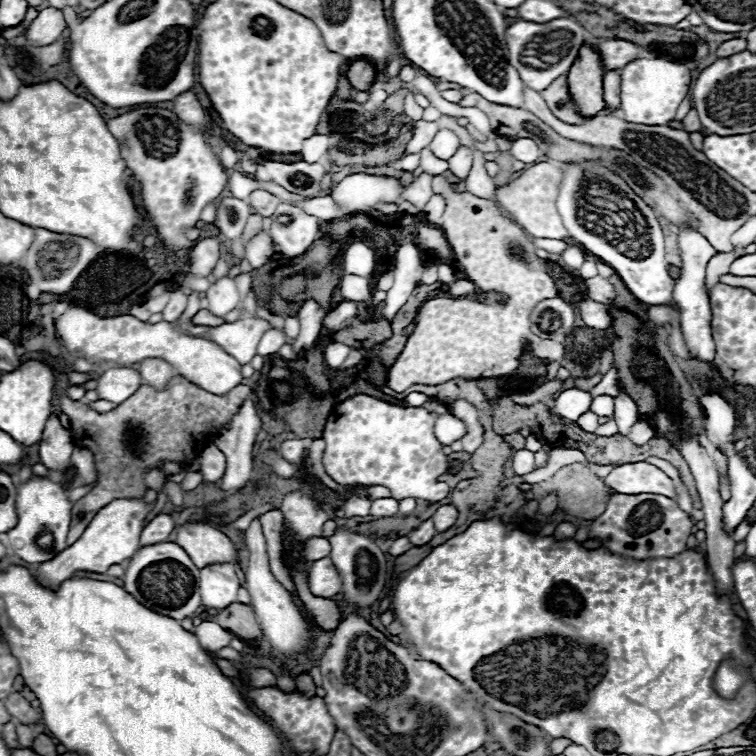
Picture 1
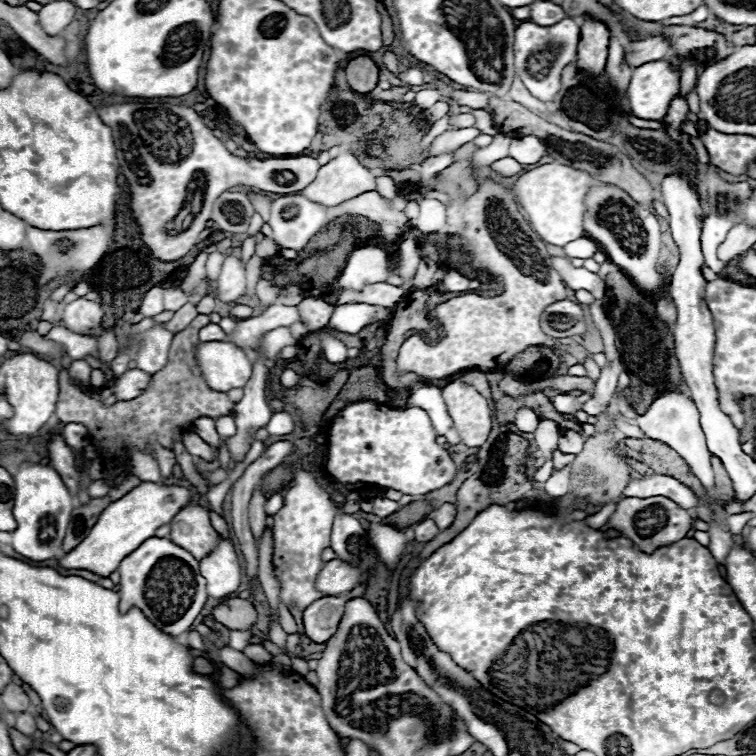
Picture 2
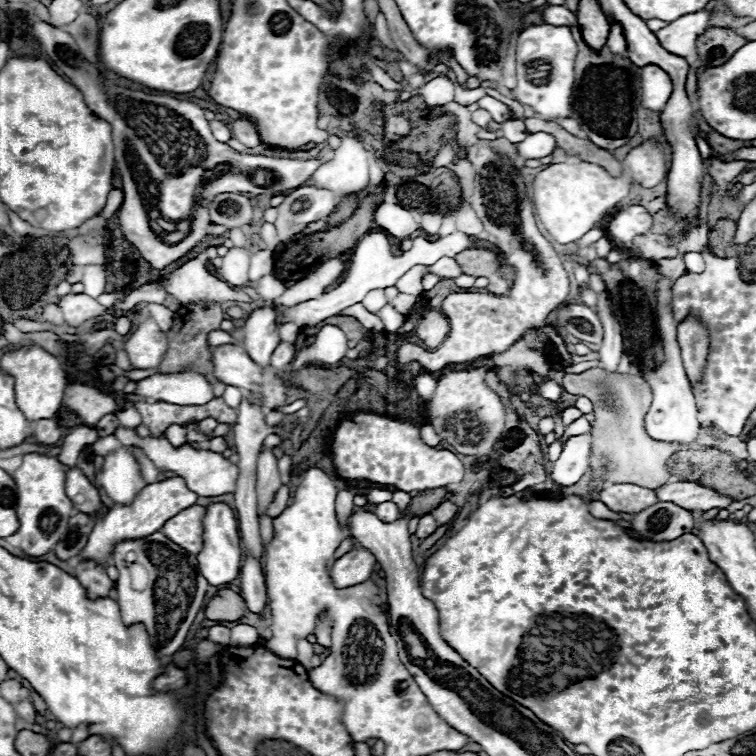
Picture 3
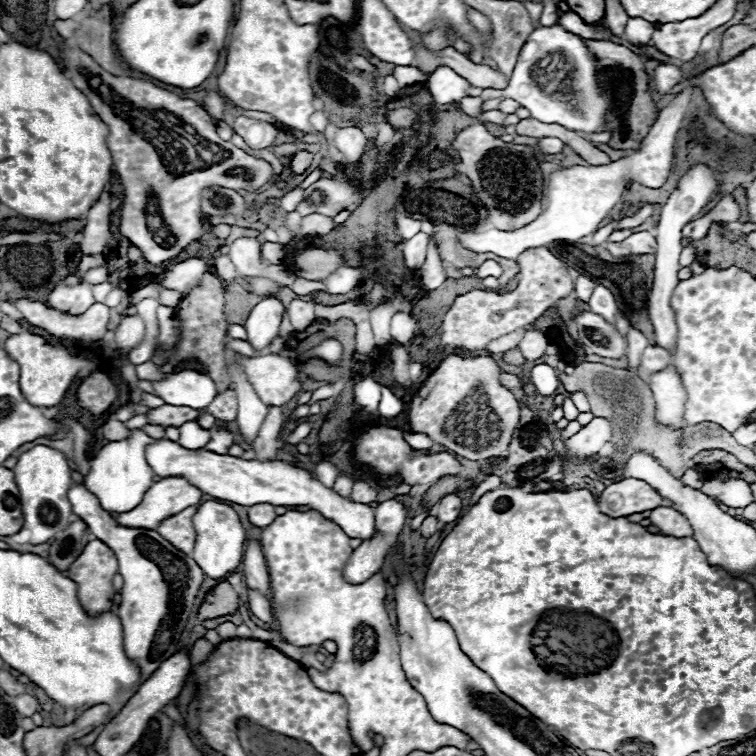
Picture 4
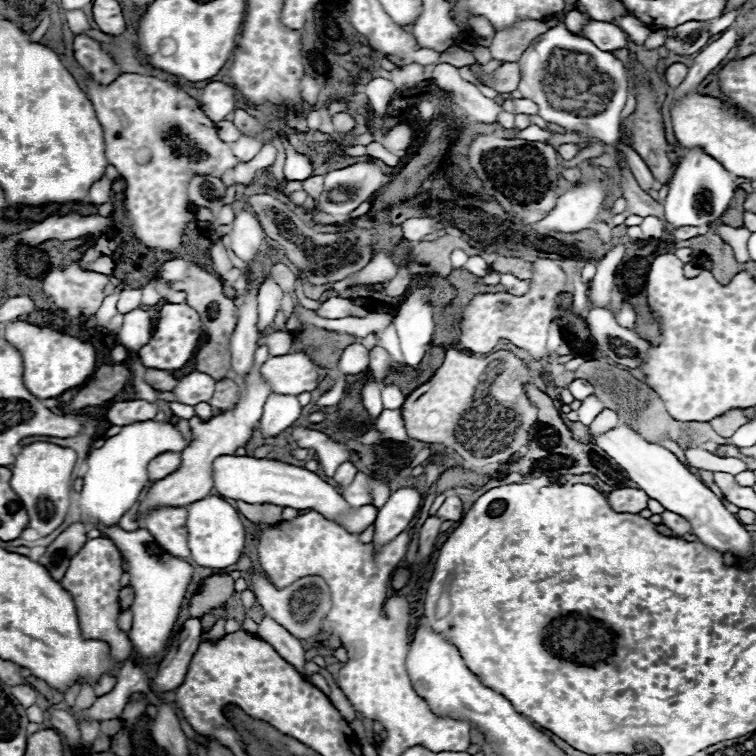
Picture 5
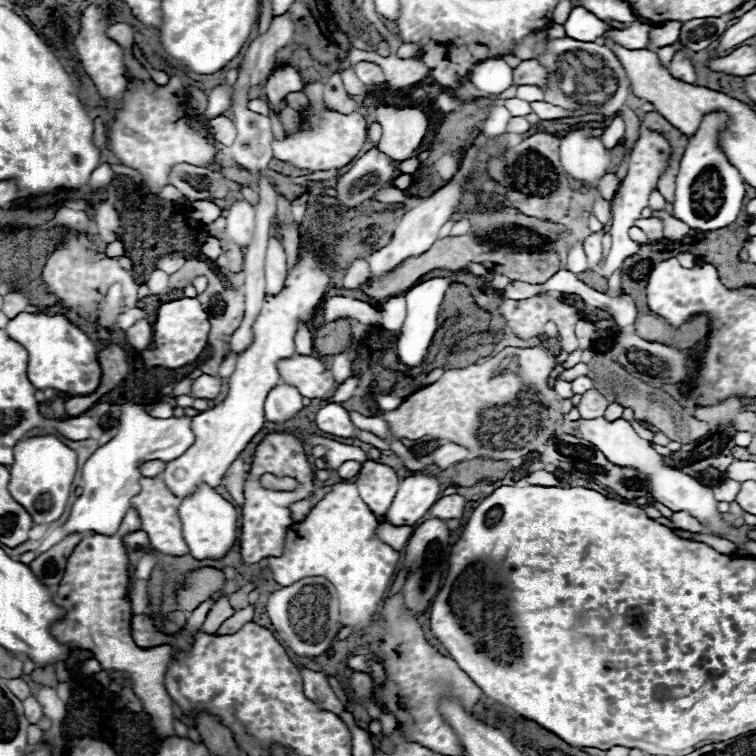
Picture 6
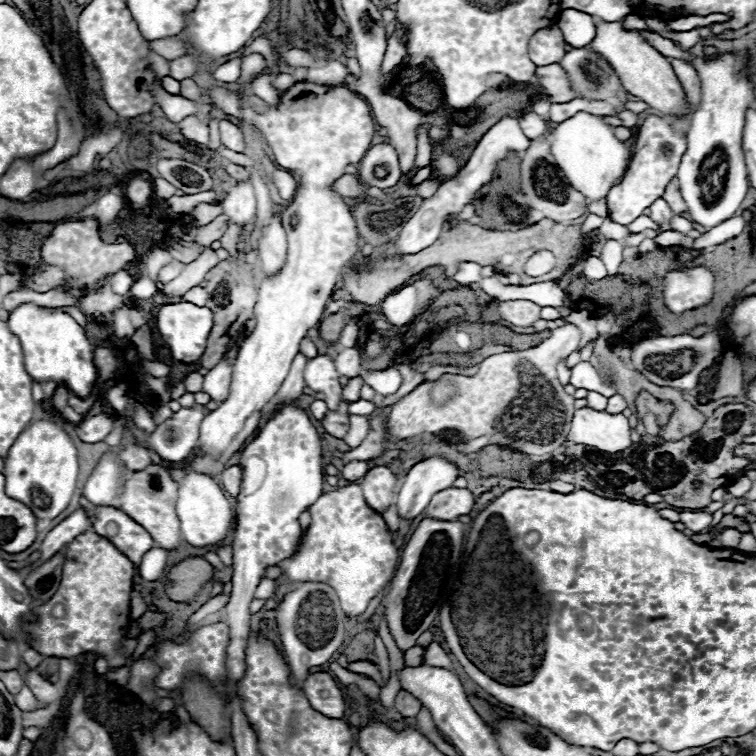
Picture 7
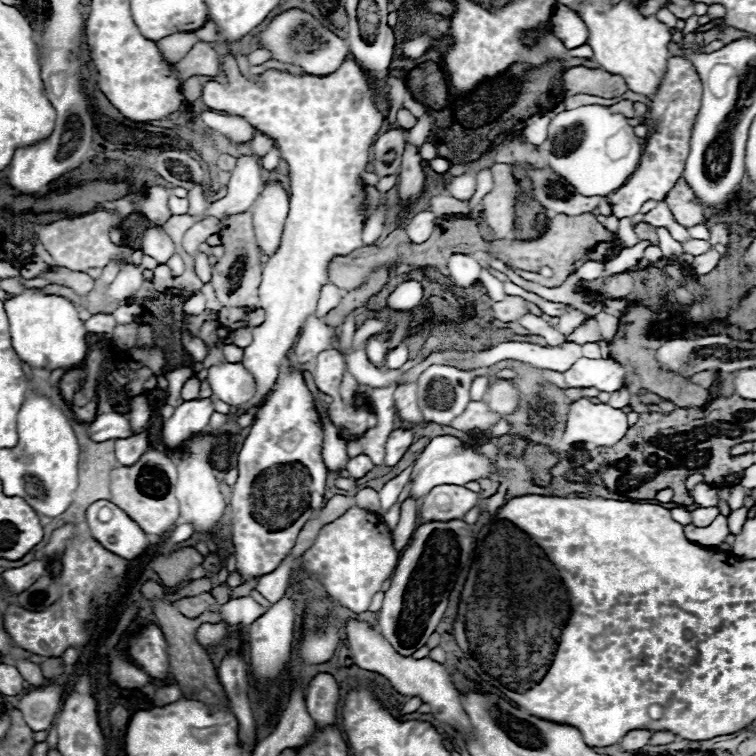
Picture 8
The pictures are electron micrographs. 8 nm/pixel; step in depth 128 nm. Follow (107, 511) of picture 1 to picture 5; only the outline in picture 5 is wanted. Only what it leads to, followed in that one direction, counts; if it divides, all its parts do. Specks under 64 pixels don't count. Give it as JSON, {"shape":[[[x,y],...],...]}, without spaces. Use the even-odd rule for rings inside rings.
{"shape":[[[258,346],[256,354],[254,354],[254,368],[252,374],[248,374],[242,382],[240,382],[240,400],[236,404],[236,408],[226,410],[214,418],[210,418],[208,422],[202,422],[200,418],[190,418],[190,428],[194,434],[194,442],[182,450],[182,466],[180,470],[172,472],[168,478],[162,478],[160,482],[154,482],[152,488],[146,492],[144,500],[138,506],[138,520],[142,520],[148,512],[152,512],[154,508],[162,508],[162,506],[188,506],[192,502],[202,500],[204,496],[210,494],[212,490],[212,462],[218,456],[226,456],[226,454],[234,454],[236,448],[244,446],[250,436],[252,430],[256,428],[256,424],[260,422],[262,416],[262,406],[266,402],[266,398],[270,396],[268,384],[264,382],[264,378],[260,378],[258,368],[268,360],[268,348],[266,346]]]}

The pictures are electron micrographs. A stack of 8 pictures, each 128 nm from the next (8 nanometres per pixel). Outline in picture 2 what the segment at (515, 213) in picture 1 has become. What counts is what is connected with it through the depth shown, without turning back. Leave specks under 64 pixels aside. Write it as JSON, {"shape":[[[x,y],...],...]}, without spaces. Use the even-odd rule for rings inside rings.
{"shape":[[[544,164],[534,170],[524,172],[512,186],[512,194],[518,200],[518,206],[524,210],[524,216],[530,220],[534,232],[548,244],[564,246],[576,238],[584,236],[582,218],[584,210],[584,194],[588,186],[600,184],[588,172],[564,166],[564,164]]]}

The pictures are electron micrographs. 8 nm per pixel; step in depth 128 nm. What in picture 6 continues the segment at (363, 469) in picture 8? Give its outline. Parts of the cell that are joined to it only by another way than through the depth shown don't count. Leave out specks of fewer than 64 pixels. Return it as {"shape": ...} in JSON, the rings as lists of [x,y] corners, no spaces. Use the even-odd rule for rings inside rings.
{"shape":[[[348,460],[348,462],[344,462],[344,464],[338,468],[338,476],[344,478],[344,480],[350,480],[350,478],[354,478],[354,476],[360,472],[360,468],[362,468],[360,462]]]}

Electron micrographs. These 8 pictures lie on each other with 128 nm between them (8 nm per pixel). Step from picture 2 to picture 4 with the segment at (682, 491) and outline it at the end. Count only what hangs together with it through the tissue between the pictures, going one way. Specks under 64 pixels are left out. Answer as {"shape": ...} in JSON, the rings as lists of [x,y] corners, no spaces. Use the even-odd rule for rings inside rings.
{"shape":[[[706,480],[700,488],[706,496],[710,496],[716,502],[726,504],[728,508],[746,508],[752,504],[752,492],[750,484],[744,480]]]}

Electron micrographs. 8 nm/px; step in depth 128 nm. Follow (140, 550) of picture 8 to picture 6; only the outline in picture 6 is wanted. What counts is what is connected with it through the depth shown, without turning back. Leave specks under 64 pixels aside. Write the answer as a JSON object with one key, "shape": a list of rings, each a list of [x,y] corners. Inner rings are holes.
{"shape":[[[142,530],[128,534],[128,538],[124,538],[124,540],[126,540],[126,544],[128,544],[130,548],[134,548],[134,550],[140,550],[140,548],[144,548],[144,546],[150,546],[148,536],[146,536]]]}

